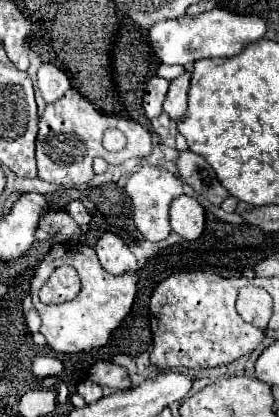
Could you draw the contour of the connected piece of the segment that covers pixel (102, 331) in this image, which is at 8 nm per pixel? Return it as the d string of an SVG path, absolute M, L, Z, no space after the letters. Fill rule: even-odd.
M65 243L65 245L57 245L50 249L47 257L35 267L35 275L31 279L33 305L43 319L41 333L45 335L47 345L59 353L81 353L81 351L99 349L107 345L111 341L113 331L129 315L135 301L135 293L137 293L135 273L127 273L123 277L105 273L105 269L99 265L95 249L81 243ZM61 265L73 265L77 269L83 283L81 293L73 301L63 303L63 305L43 305L39 301L39 289L51 277L51 273Z

